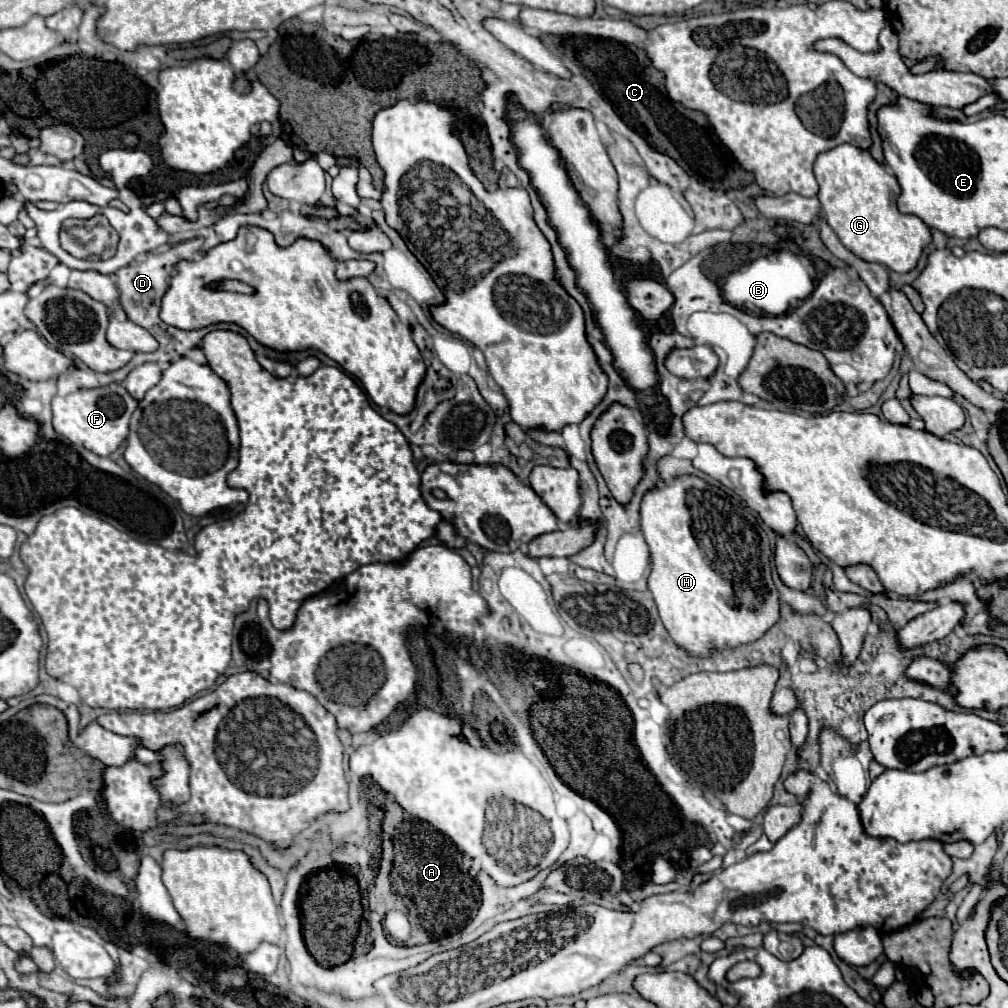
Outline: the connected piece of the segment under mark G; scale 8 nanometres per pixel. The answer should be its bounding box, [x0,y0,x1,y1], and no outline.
[814,142,930,272]

